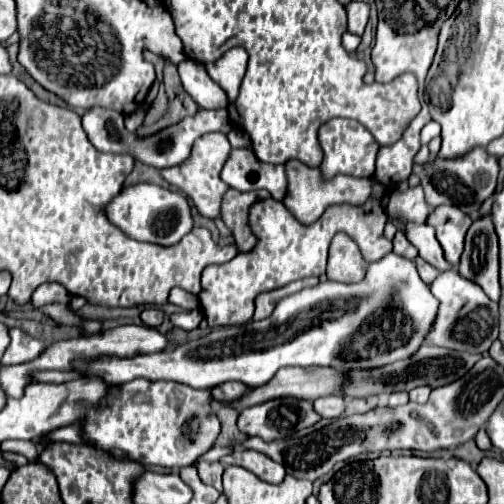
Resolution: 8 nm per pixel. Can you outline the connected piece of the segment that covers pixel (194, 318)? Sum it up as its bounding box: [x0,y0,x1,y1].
[169,310,203,330]

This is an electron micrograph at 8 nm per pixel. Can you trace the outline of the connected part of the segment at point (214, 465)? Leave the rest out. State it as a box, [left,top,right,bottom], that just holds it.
[197,462,223,492]

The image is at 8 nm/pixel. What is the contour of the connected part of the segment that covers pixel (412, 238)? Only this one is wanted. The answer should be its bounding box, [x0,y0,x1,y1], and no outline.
[405,222,451,270]

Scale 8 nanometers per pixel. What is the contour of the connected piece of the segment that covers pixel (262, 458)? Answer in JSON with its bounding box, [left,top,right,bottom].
[221,450,285,484]

